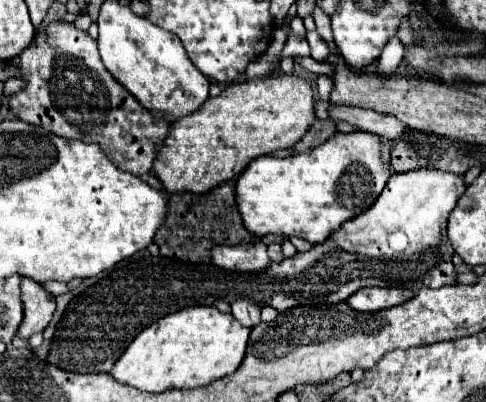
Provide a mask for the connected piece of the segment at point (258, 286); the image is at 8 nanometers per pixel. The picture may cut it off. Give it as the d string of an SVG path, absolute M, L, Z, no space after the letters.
M419 169L419 171L411 171L411 173L393 173L391 179L387 181L383 193L379 195L379 199L365 211L361 213L357 219L351 219L347 223L343 223L339 227L339 231L331 233L329 239L325 243L319 243L319 245L313 245L309 251L305 253L295 253L293 257L285 257L281 263L271 263L269 269L265 271L259 271L259 273L235 273L235 271L225 271L225 269L219 269L215 265L205 265L205 263L185 263L185 261L177 261L177 259L167 259L167 257L161 257L161 255L151 255L147 249L143 251L137 251L135 255L119 261L113 269L109 269L95 285L91 285L89 289L85 289L83 293L75 295L71 299L71 303L67 305L61 321L57 323L57 329L55 329L55 335L53 335L53 341L51 341L51 349L49 349L49 355L47 355L47 363L63 369L63 371L73 371L73 373L107 373L111 371L111 367L115 365L115 361L123 355L123 351L129 347L129 343L143 331L147 329L151 323L155 323L157 319L169 315L169 313L175 313L175 311L181 311L185 307L195 307L195 305L213 305L215 301L223 299L227 303L233 303L235 299L249 299L253 301L255 305L259 307L273 307L277 309L279 313L287 311L287 309L293 309L293 307L299 307L299 305L319 305L319 303L343 303L347 301L357 289L363 289L363 287L407 287L411 291L419 291L421 287L431 287L431 289L437 289L437 287L443 287L443 285L453 285L457 283L457 273L453 269L453 263L451 263L451 257L453 257L453 247L449 243L449 237L447 237L447 217L449 213L453 211L459 195L463 195L465 191L465 183L463 183L463 177L455 175L455 173L445 173L445 171L435 171L435 169Z

